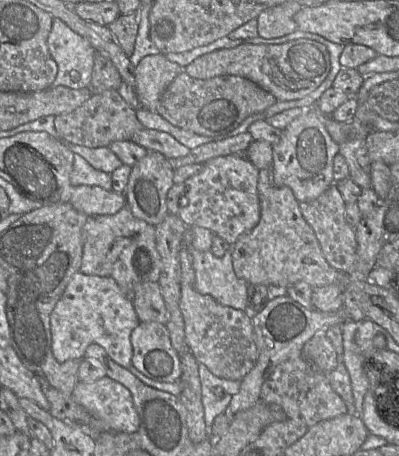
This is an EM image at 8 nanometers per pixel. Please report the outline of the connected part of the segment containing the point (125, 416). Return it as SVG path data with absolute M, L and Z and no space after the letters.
M108 376L93 382L79 381L72 398L103 424L103 431L134 433L140 426L130 391Z

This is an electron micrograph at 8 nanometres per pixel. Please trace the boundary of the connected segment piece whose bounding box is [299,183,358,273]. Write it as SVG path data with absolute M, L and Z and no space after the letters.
M336 183L331 184L318 198L310 202L301 202L300 209L303 217L312 227L322 253L327 262L335 269L349 273L357 259L356 231L346 219L346 203Z

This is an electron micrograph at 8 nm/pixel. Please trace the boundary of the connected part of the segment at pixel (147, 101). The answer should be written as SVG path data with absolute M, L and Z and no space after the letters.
M163 53L144 57L135 68L136 94L140 106L156 111L163 92L183 70Z

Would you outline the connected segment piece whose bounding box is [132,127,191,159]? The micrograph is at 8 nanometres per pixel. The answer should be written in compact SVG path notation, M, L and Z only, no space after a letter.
M145 127L132 137L132 141L147 150L159 152L168 159L184 157L191 151L170 134Z

